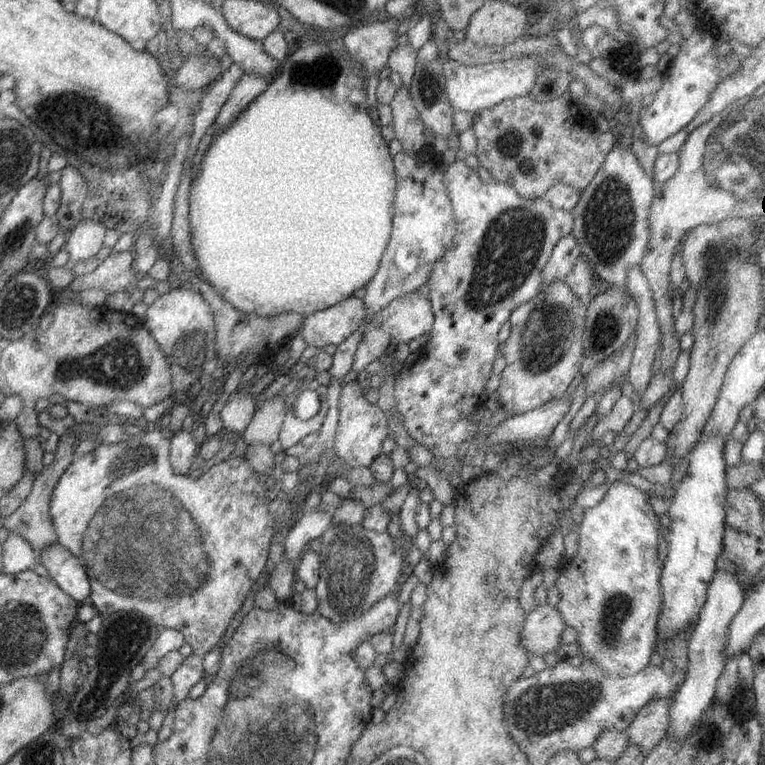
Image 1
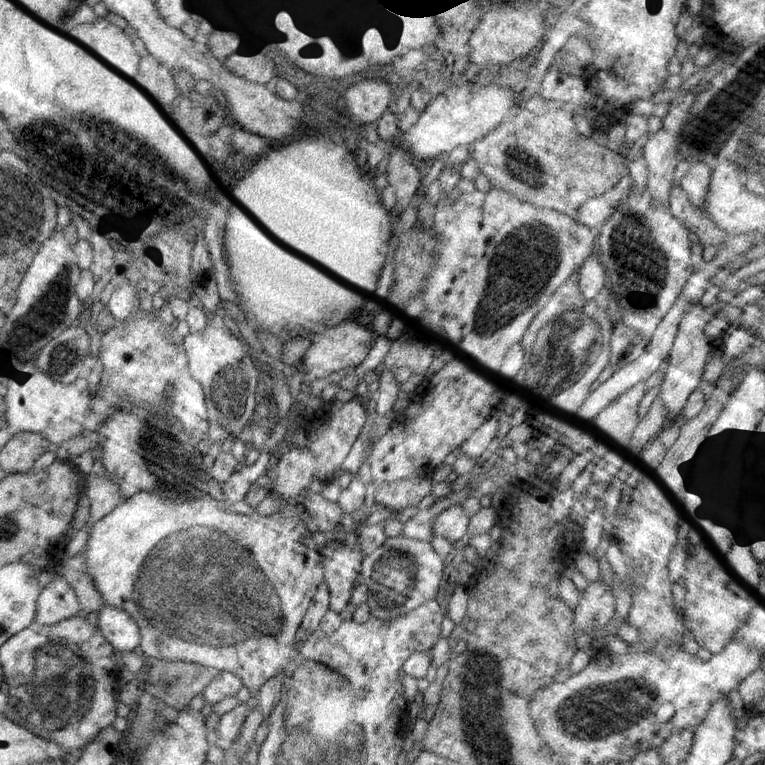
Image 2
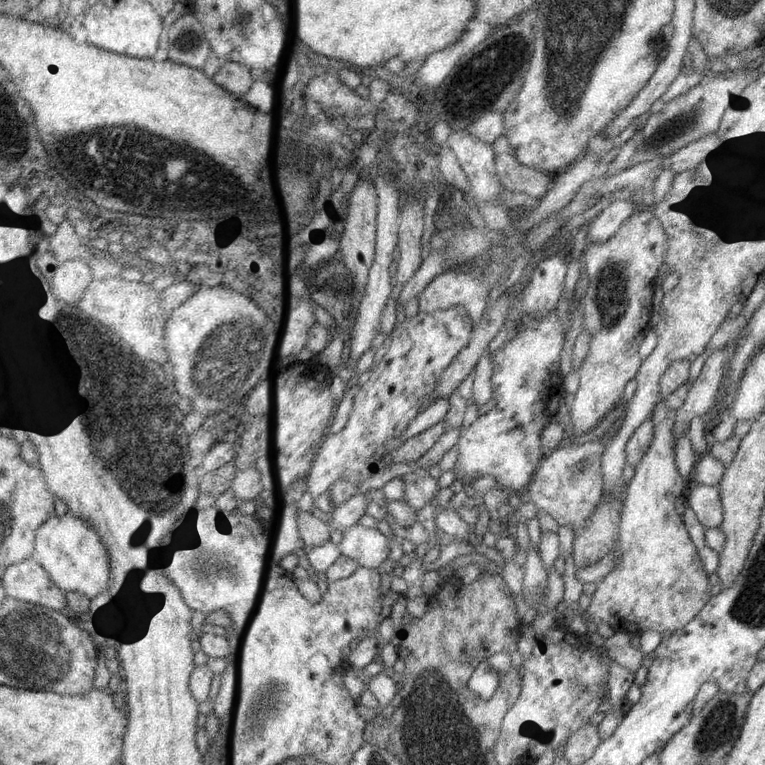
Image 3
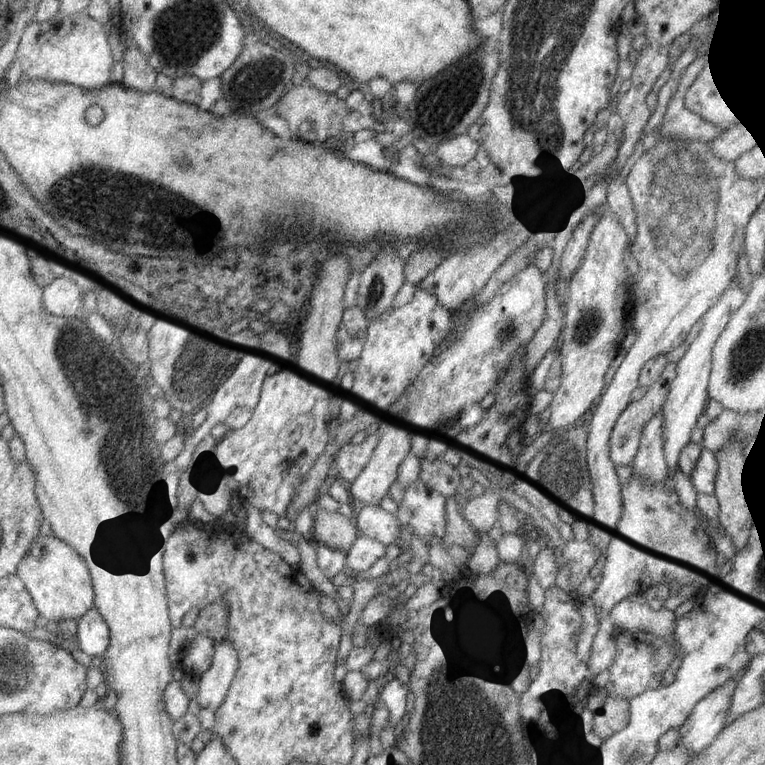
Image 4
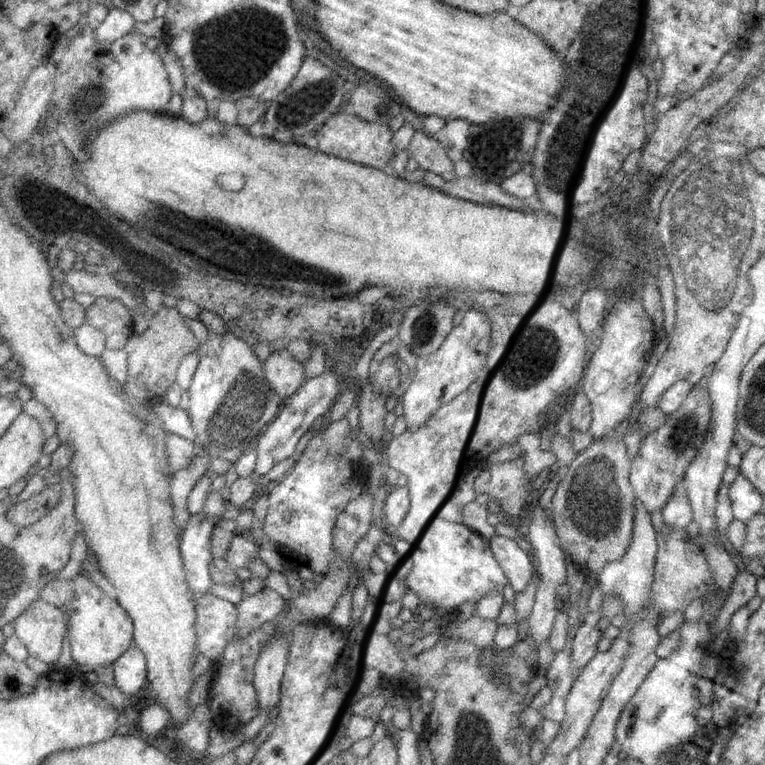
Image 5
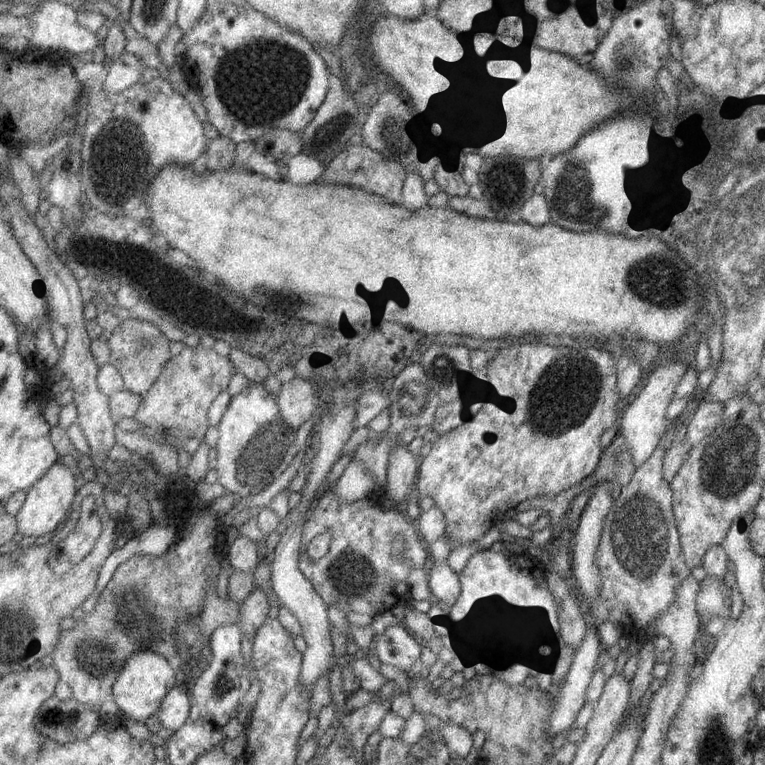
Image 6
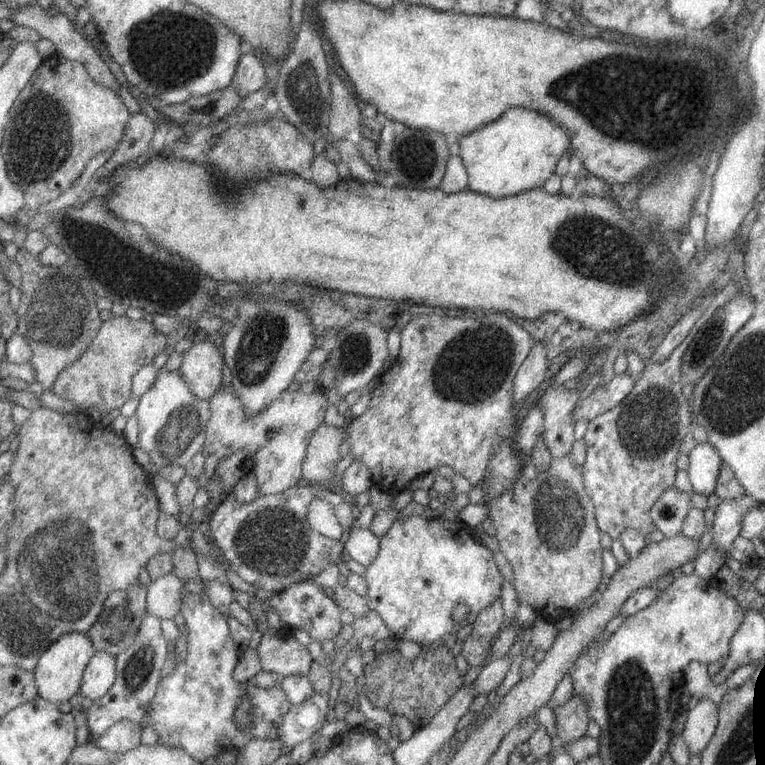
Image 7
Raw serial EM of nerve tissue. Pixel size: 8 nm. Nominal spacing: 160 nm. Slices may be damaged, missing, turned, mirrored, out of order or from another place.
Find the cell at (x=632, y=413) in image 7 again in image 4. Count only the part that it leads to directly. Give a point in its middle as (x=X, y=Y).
(x=623, y=443)

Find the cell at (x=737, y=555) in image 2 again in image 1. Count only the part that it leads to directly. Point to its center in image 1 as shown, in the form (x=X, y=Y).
(x=706, y=655)

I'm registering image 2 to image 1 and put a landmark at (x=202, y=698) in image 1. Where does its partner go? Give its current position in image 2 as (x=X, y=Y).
(x=261, y=735)

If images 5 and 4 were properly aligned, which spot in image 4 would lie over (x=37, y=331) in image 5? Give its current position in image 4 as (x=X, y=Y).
(x=0, y=293)

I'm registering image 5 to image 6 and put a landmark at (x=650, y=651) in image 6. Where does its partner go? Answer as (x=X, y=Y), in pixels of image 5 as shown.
(x=602, y=623)

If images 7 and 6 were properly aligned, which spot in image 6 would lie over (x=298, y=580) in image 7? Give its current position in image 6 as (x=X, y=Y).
(x=375, y=616)

